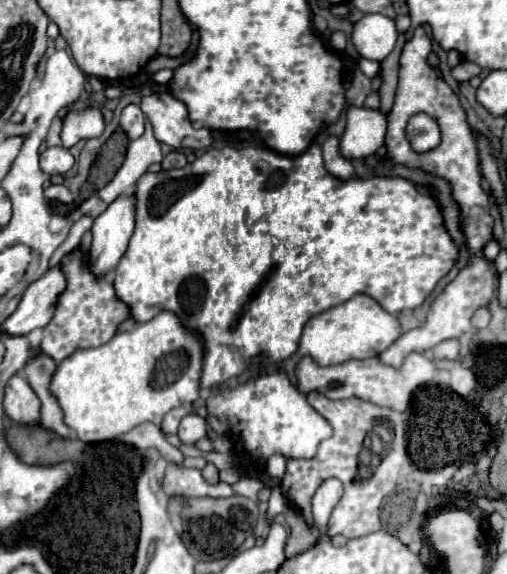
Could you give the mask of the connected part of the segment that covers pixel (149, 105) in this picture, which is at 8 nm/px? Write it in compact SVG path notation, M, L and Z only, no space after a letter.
M152 93L142 97L140 109L152 123L154 135L160 143L172 149L206 149L212 143L208 129L192 127L186 105L172 93Z

